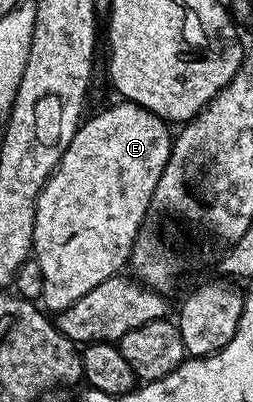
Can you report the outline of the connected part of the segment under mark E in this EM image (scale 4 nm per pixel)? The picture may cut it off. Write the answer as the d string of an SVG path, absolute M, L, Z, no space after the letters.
M125 99L119 100L117 103L119 105L114 105L111 109L96 114L95 117L87 116L83 120L82 124L78 126L76 135L72 135L72 143L68 143L68 151L64 151L60 163L54 168L54 173L46 180L46 185L38 196L32 257L33 260L40 263L40 271L44 274L44 291L40 298L41 304L54 315L64 312L68 307L72 307L72 303L76 303L76 299L82 298L83 295L88 295L88 291L92 291L92 287L100 287L100 283L104 283L104 279L117 277L125 270L122 268L127 268L130 255L134 251L134 243L143 232L142 224L146 221L146 212L152 209L154 205L156 183L160 183L160 175L168 163L168 155L172 144L171 126L163 121L161 117L157 117L152 111L148 111L136 103Z

